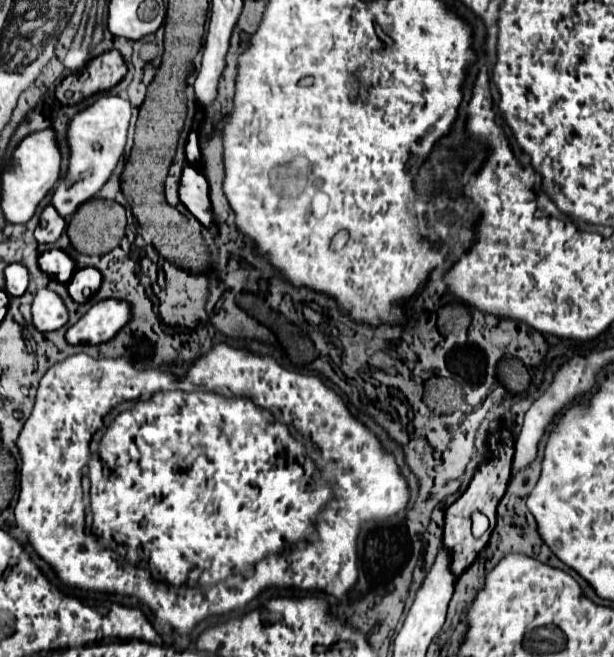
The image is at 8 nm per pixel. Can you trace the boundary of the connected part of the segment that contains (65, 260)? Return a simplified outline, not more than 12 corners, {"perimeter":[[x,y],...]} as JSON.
{"perimeter":[[53,249],[39,257],[39,269],[55,281],[67,283],[75,261]]}

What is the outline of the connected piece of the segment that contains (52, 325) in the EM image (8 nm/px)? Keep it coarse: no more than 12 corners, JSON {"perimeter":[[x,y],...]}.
{"perimeter":[[51,289],[33,299],[33,327],[41,333],[67,323],[67,309]]}

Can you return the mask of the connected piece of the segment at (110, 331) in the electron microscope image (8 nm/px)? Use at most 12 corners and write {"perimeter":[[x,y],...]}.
{"perimeter":[[95,303],[67,329],[69,345],[99,345],[131,321],[131,307]]}

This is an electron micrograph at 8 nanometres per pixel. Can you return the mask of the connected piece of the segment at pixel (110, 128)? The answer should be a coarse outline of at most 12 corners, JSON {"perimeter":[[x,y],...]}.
{"perimeter":[[99,97],[71,119],[63,219],[95,197],[125,149],[131,105]]}

